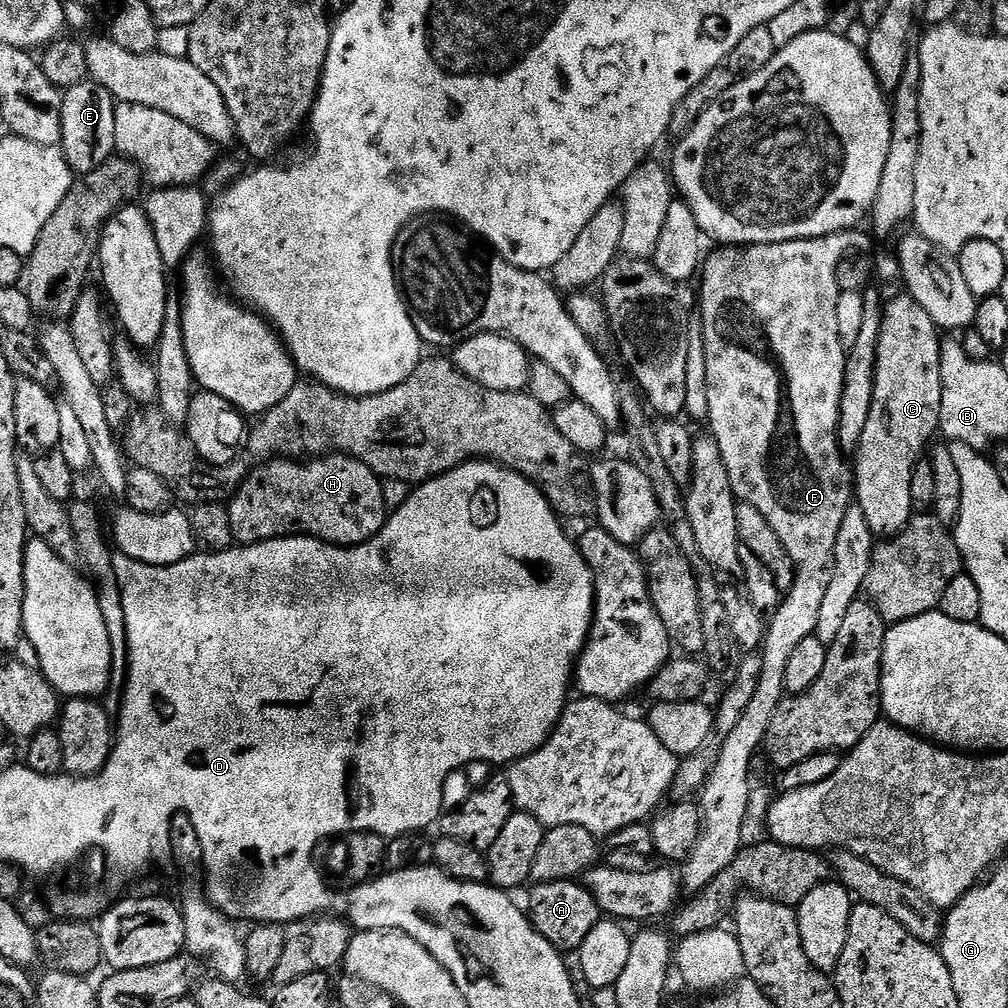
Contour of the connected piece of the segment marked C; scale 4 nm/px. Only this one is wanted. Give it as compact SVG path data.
M901 294L896 296L892 301L883 305L884 317L882 318L882 330L878 338L878 358L876 359L876 385L874 386L874 402L870 406L870 419L866 422L866 430L862 430L862 442L854 453L854 500L858 507L862 510L862 514L866 514L866 526L870 526L873 537L887 538L897 536L903 528L908 525L909 520L914 515L914 509L910 502L910 478L912 472L916 468L916 464L925 455L924 443L933 435L937 435L940 427L940 411L942 410L942 374L940 373L940 345L942 343L941 333L936 327L936 323L930 318L930 314L926 314L926 310L922 310L922 306L918 306L918 302L913 296Z

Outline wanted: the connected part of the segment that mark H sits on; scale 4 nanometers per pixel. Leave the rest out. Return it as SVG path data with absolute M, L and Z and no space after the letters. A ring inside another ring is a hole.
M333 454L312 458L307 462L296 458L277 458L253 467L228 504L228 513L234 541L240 546L293 536L307 536L337 546L355 546L374 539L384 529L390 509L382 494L382 481L374 474L374 470L370 470L370 466L358 462L353 456Z

